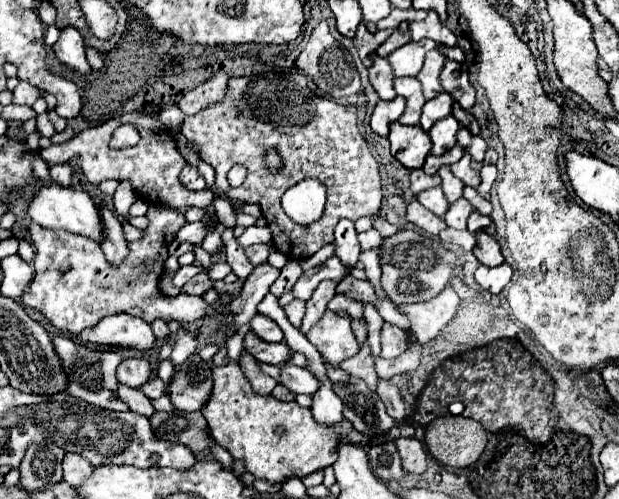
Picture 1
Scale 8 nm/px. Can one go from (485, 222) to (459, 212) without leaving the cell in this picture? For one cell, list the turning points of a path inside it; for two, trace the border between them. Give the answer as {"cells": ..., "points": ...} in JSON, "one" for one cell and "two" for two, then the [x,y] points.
{"cells":"two","points":[[467,231],[468,219],[469,216],[473,213],[474,209]]}

